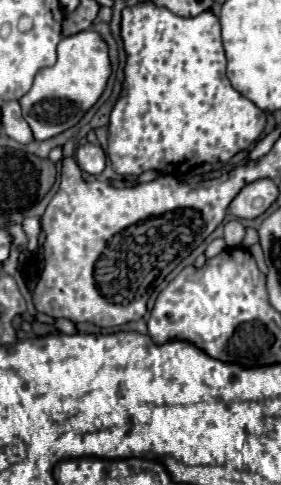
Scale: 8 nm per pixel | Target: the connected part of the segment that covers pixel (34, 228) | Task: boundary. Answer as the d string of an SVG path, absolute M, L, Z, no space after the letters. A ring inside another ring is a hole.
M27 217L22 222L22 226L28 238L28 251L35 252L39 245L38 236L41 232L41 218Z

